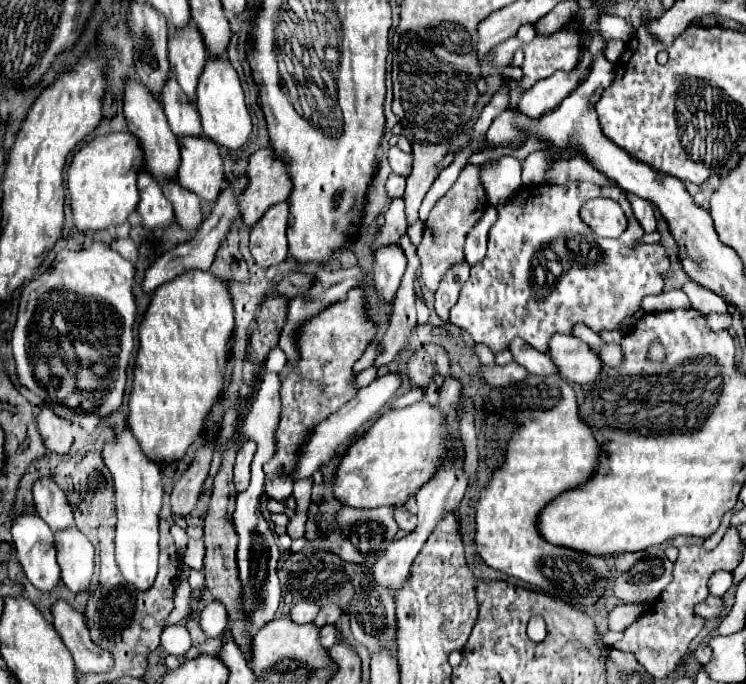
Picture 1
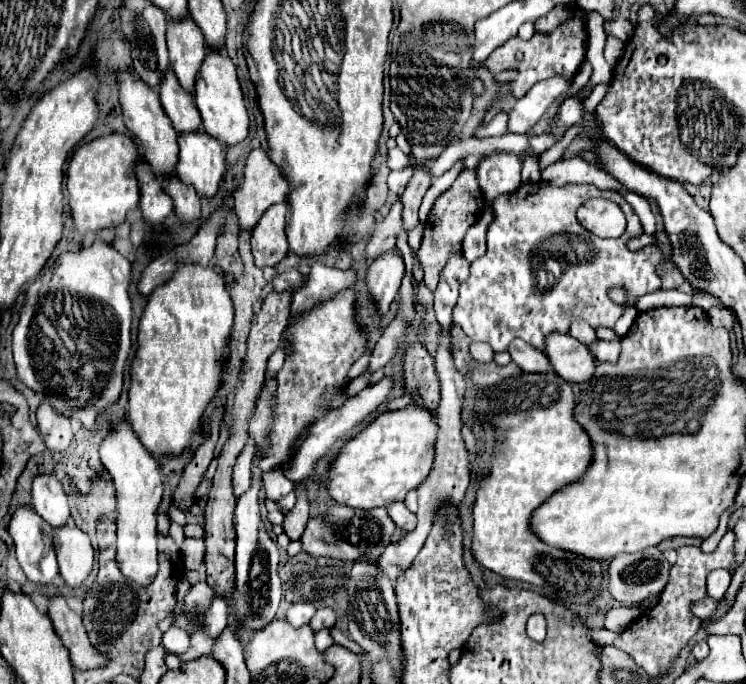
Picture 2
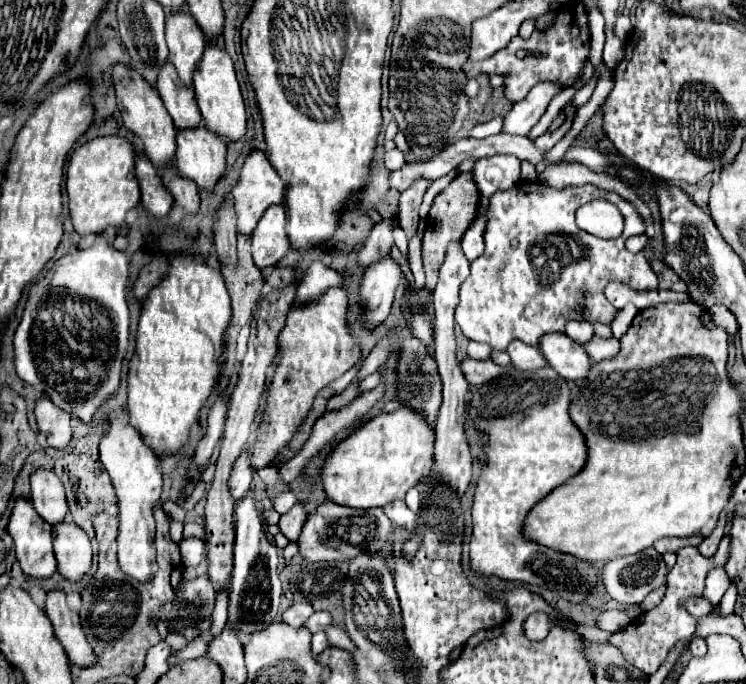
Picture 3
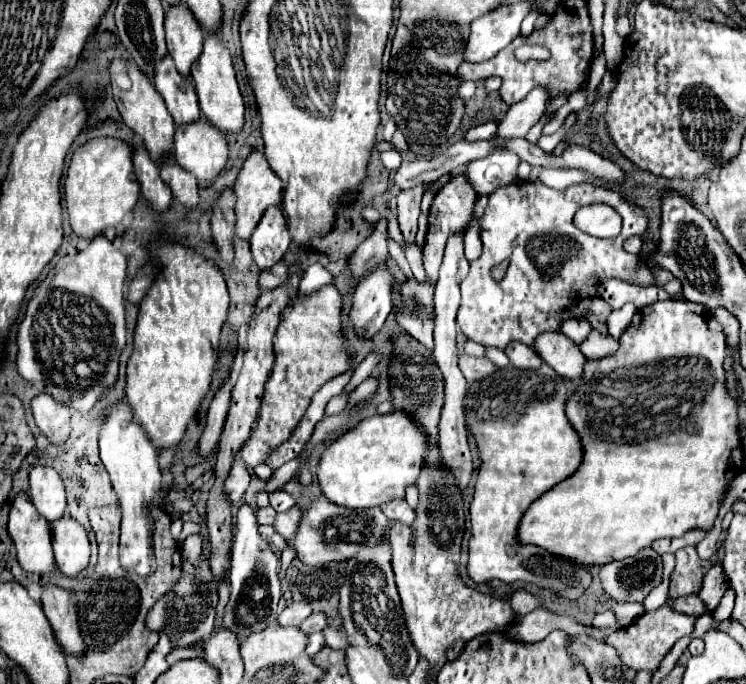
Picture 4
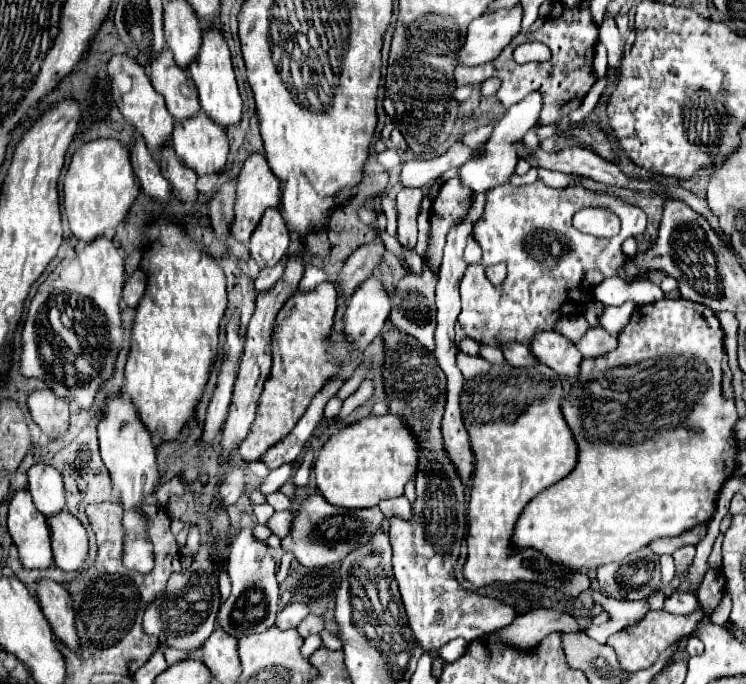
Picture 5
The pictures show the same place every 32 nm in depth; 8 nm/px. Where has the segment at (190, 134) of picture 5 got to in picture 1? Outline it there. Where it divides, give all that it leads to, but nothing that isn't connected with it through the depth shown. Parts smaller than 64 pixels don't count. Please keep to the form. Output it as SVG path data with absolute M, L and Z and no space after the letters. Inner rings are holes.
M180 140L180 168L178 168L178 184L196 194L202 202L216 202L222 182L222 154L216 144L208 144L208 140Z

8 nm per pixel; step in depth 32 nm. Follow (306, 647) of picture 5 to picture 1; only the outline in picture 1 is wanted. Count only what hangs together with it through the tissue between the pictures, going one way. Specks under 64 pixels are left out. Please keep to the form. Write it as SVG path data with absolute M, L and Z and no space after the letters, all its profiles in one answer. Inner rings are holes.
M328 624L321 628L320 644L323 648L330 649L336 643L336 626Z

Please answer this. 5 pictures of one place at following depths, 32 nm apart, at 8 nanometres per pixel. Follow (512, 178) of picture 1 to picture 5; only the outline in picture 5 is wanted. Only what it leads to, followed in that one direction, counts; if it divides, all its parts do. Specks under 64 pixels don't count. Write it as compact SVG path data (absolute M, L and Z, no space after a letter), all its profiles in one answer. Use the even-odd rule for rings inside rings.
M538 90L530 92L524 100L520 100L518 104L508 108L504 118L494 126L494 132L492 132L490 140L486 142L486 152L462 166L460 178L464 180L464 184L468 184L468 188L472 188L474 192L486 194L488 190L492 190L500 184L506 184L510 180L510 176L516 172L516 164L518 164L518 154L512 148L512 142L522 140L522 136L538 122L540 110L542 110L542 92L538 92Z

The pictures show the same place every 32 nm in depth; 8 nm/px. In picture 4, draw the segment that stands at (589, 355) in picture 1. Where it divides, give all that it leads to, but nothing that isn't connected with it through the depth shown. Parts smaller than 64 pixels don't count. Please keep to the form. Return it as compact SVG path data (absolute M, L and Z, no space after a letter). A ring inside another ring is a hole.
M544 332L544 336L536 340L534 348L542 356L542 360L562 378L574 380L584 376L584 366L588 358L582 354L578 344L562 332Z

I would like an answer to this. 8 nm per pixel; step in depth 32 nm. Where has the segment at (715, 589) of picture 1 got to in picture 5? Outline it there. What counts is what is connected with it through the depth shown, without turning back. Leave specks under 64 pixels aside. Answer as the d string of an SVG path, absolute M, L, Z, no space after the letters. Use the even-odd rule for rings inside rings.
M710 568L702 580L702 586L698 588L698 600L702 604L704 614L712 614L712 610L718 606L722 594L724 594L724 576L720 574L720 568Z

